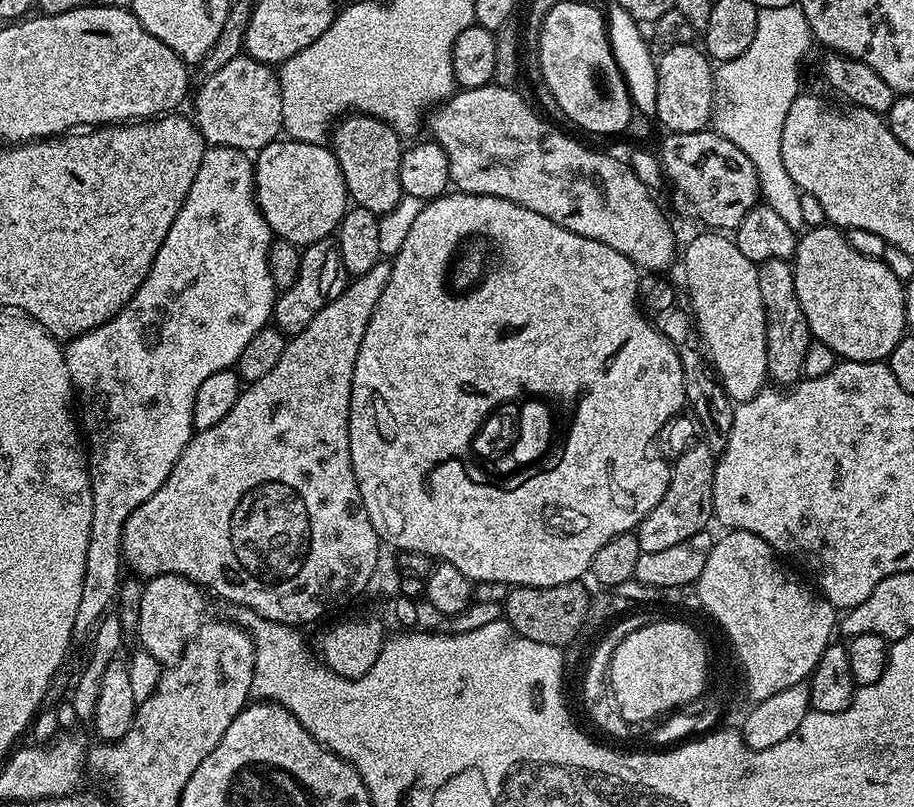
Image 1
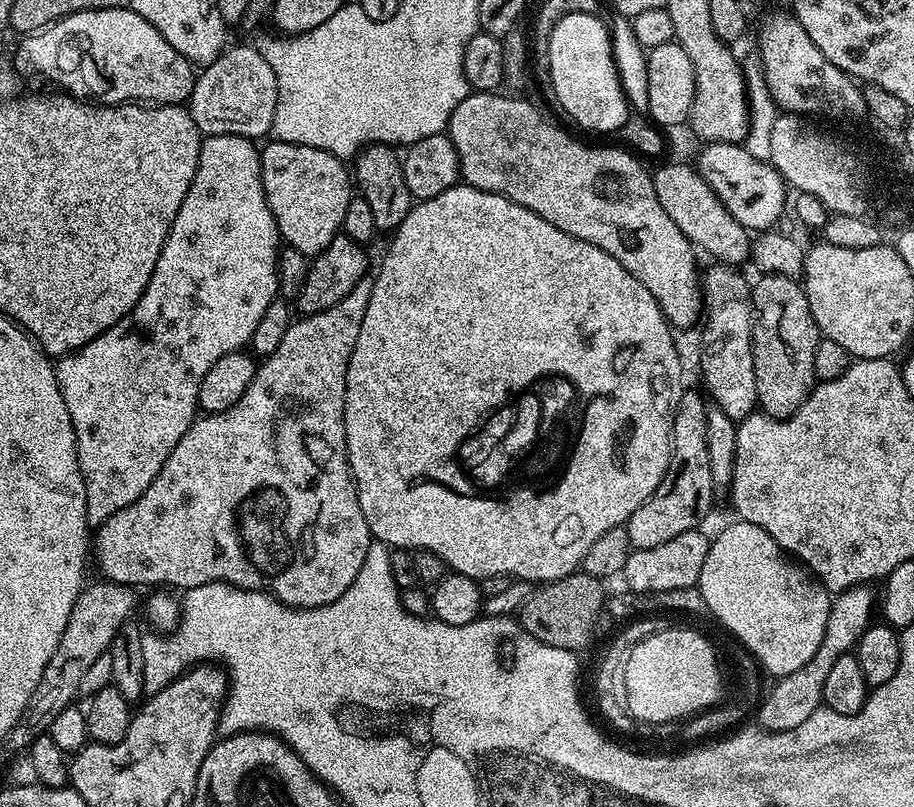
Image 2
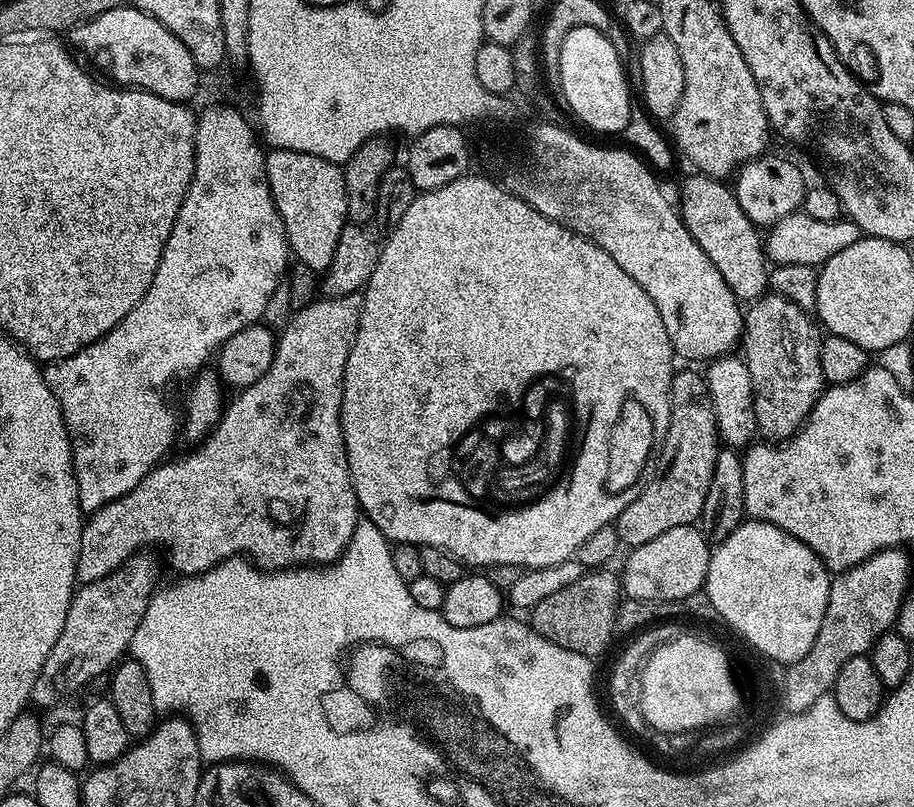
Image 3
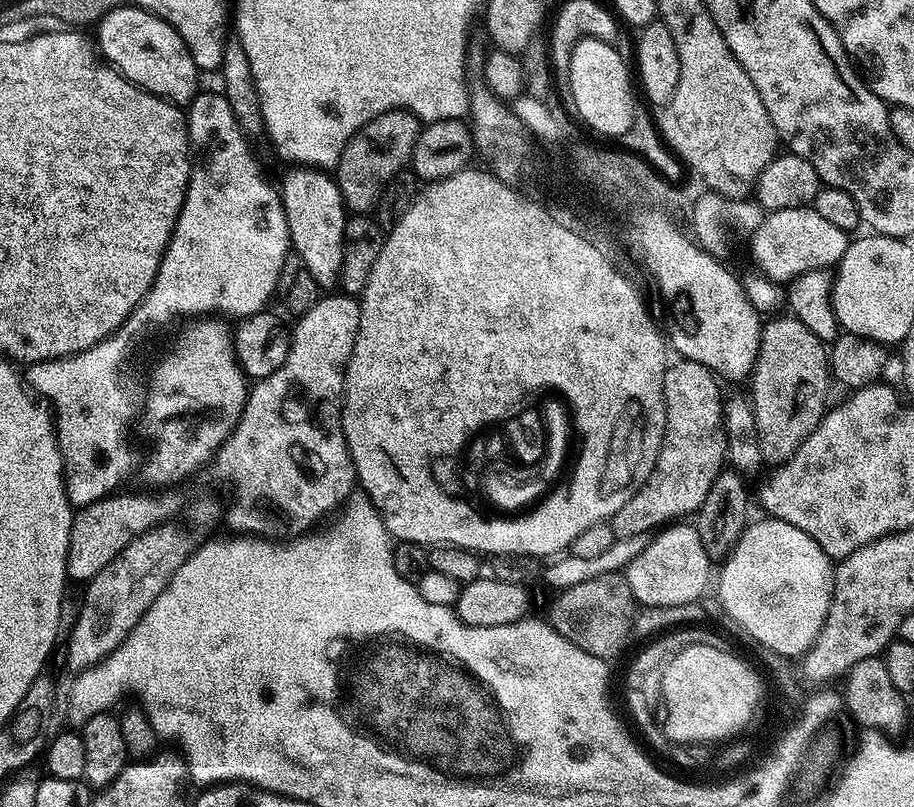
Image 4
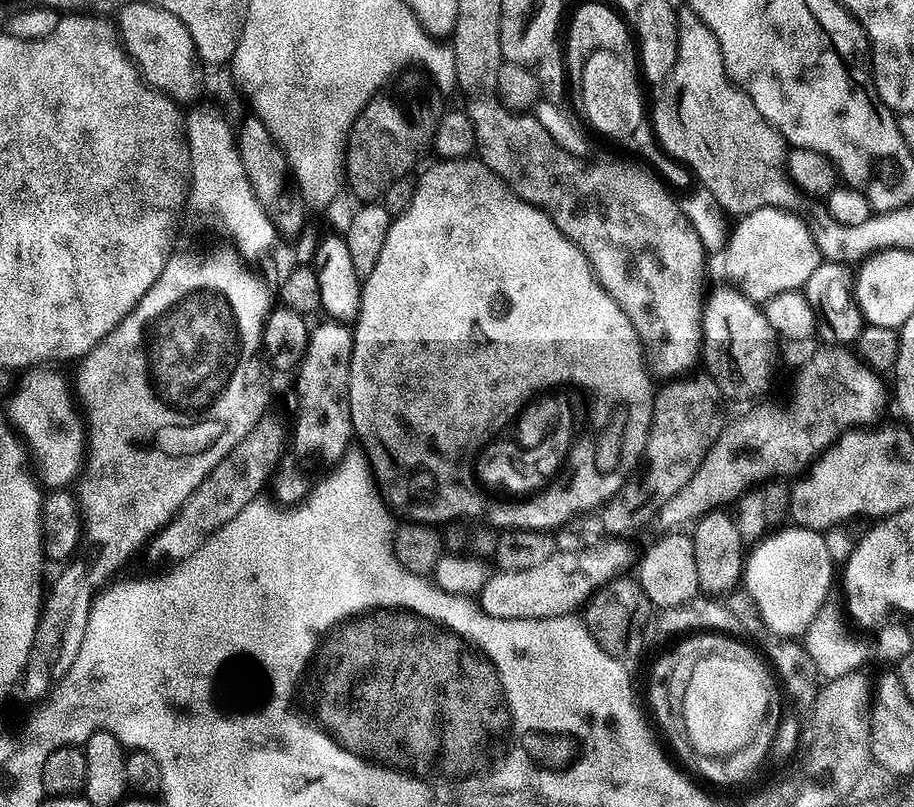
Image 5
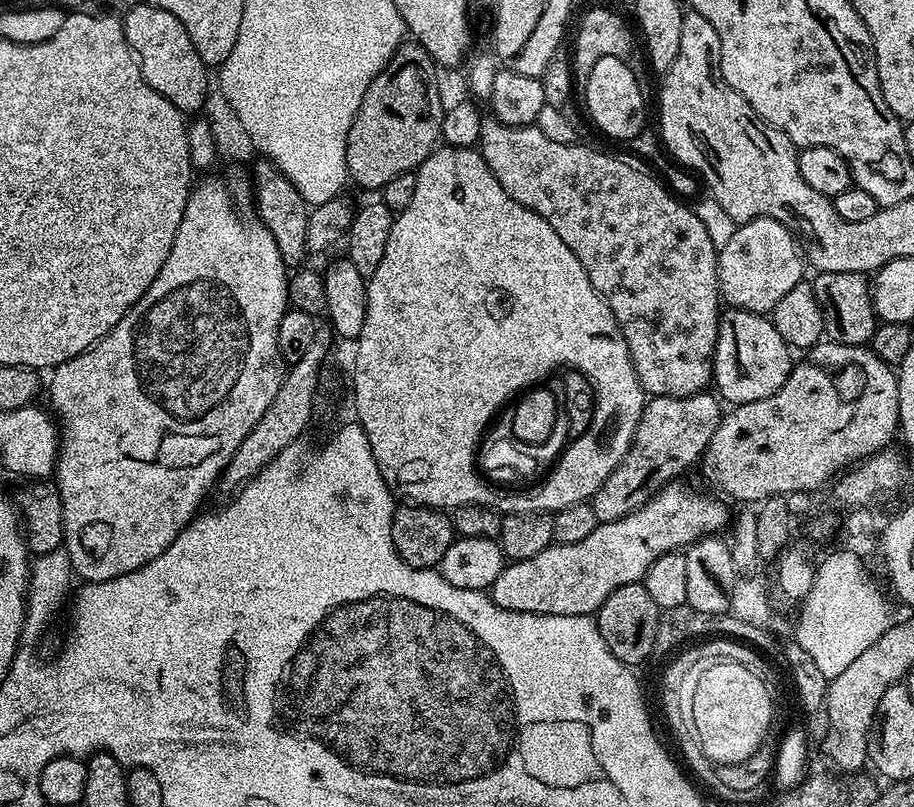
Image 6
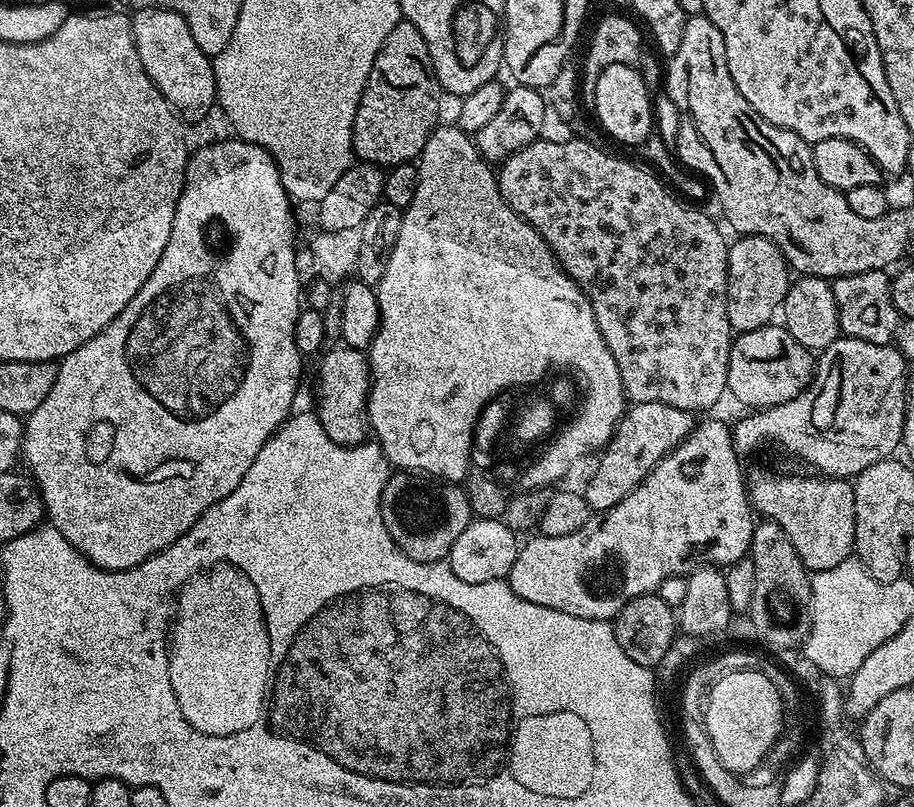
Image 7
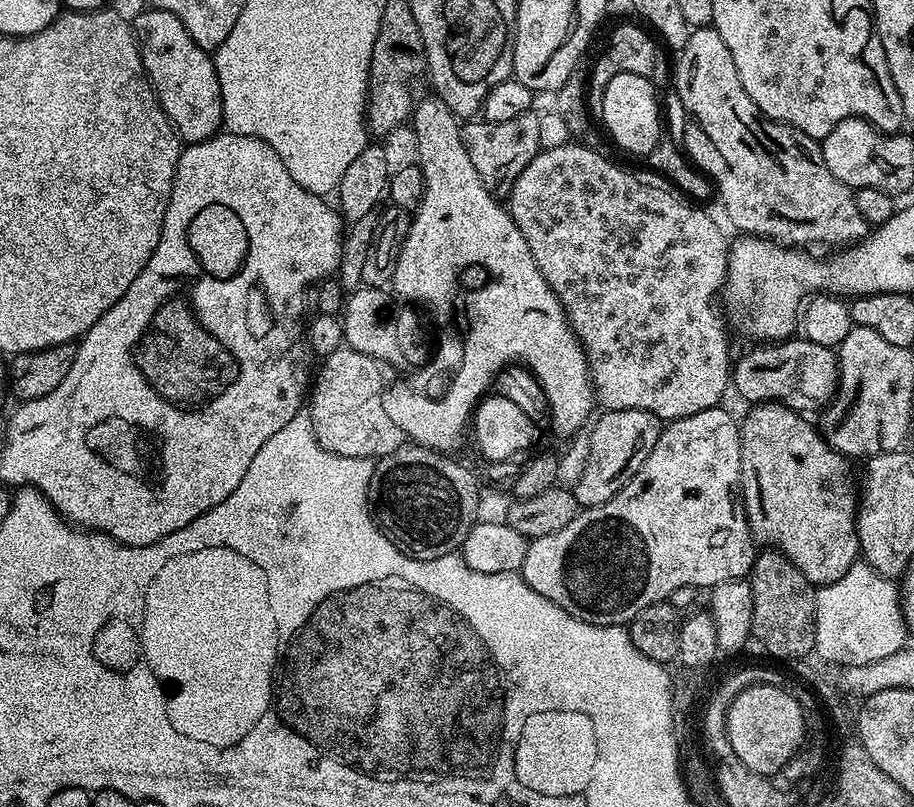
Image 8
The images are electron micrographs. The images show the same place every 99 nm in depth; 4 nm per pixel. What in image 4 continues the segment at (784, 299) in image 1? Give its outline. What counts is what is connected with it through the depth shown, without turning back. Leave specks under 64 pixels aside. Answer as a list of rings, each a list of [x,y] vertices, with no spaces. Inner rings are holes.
[[[791,314],[777,315],[761,327],[758,358],[750,377],[750,400],[756,413],[758,446],[765,465],[786,463],[784,456],[790,459],[820,424],[830,385],[828,353],[825,341],[810,334],[810,330]]]

